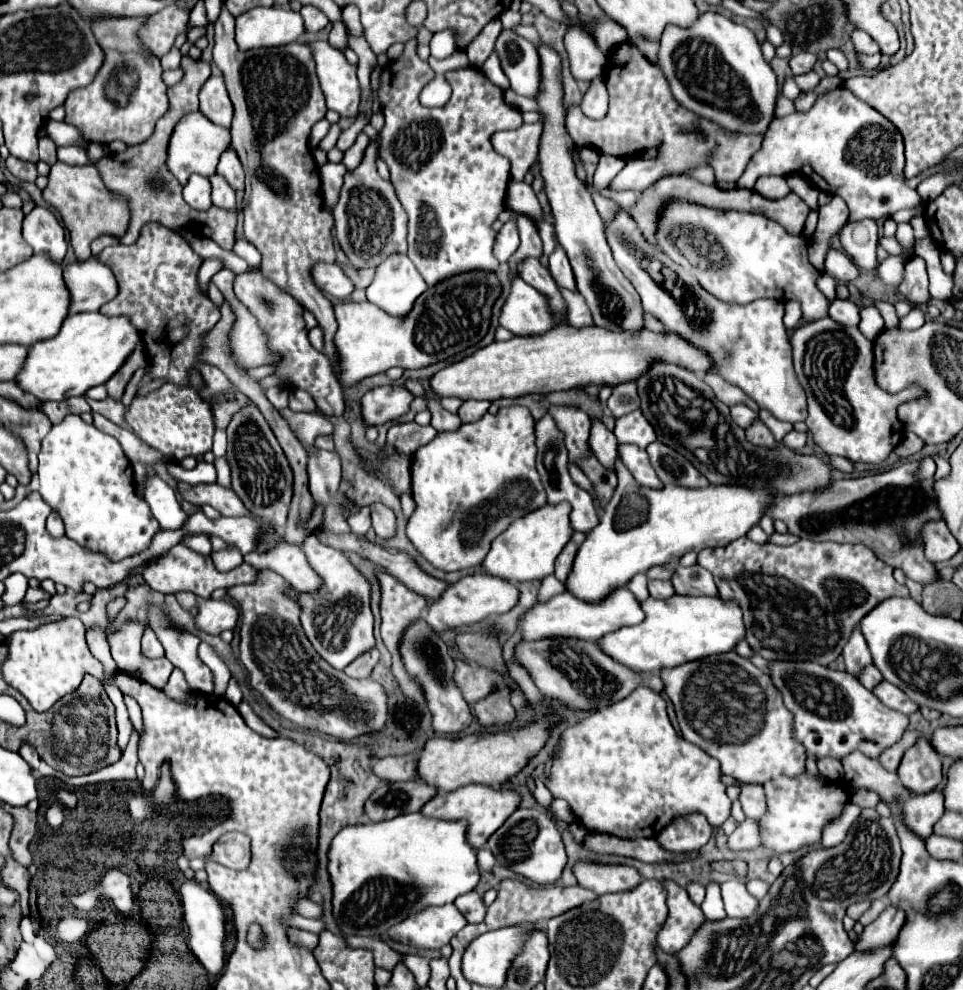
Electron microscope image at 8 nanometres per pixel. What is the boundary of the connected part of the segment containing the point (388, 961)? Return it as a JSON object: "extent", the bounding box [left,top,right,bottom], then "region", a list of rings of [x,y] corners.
{"extent":[345,937,399,971],"region":[[[345,937],[347,945],[353,949],[369,949],[375,959],[375,967],[391,971],[399,963],[399,953],[393,951],[389,945],[385,945],[379,939],[363,939],[363,937]]]}

